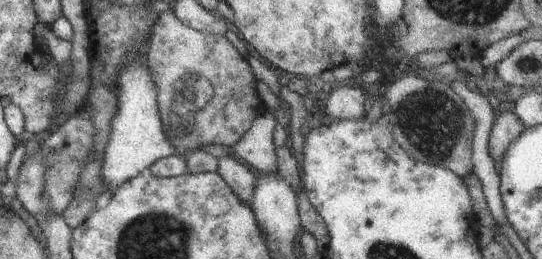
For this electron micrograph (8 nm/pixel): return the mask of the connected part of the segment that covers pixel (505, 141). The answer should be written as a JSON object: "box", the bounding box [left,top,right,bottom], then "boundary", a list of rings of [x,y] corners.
{"box":[488,112,525,160],"boundary":[[[513,112],[500,114],[496,121],[493,121],[489,132],[488,150],[490,156],[496,160],[502,160],[508,145],[522,134],[525,126]]]}

